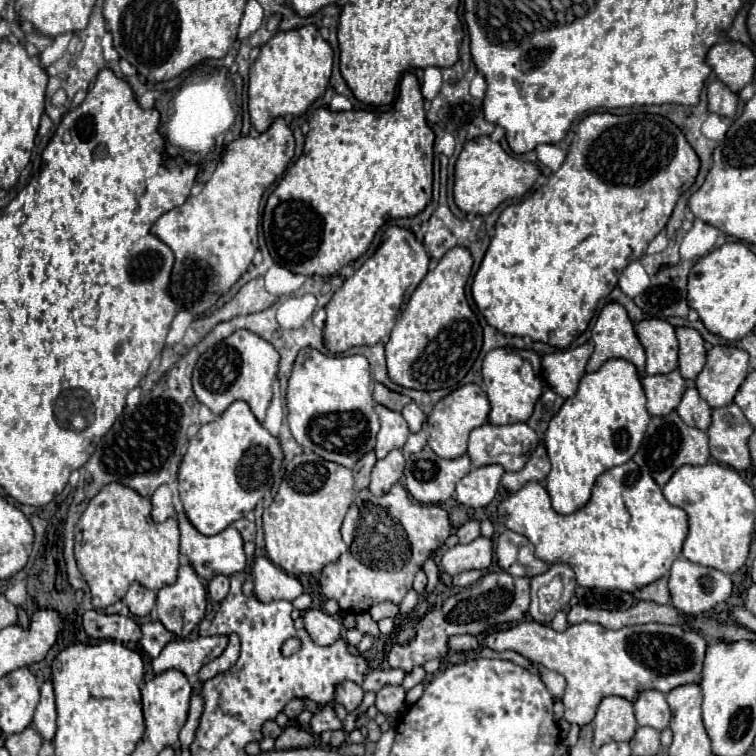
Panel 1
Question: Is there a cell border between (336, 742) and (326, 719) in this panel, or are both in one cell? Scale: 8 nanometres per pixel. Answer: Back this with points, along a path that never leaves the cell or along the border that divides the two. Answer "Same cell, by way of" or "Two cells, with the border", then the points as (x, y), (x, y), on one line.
Two cells, with the border (317, 737), (327, 731), (336, 731), (342, 729)

